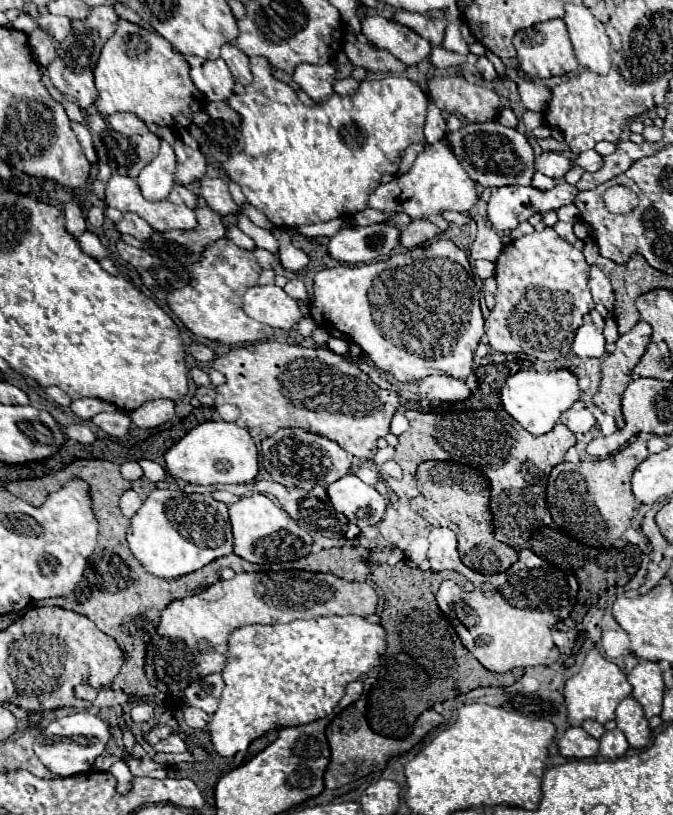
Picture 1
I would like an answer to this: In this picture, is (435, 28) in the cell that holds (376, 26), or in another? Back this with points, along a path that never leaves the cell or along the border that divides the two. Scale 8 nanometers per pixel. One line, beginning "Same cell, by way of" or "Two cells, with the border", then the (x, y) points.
Two cells, with the border (394, 20), (400, 23), (400, 25), (413, 29), (433, 46)

